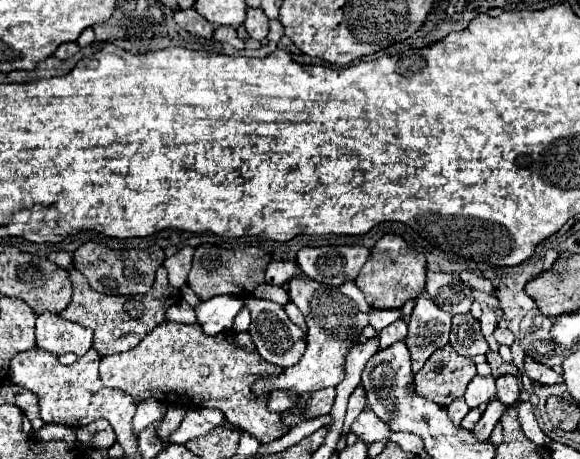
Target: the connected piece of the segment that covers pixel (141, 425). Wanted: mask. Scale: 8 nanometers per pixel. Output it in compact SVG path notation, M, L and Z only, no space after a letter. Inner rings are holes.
M149 399L149 401L141 401L137 405L137 413L133 417L133 433L139 435L143 429L147 429L151 423L155 423L159 417L163 417L167 411L167 405Z

